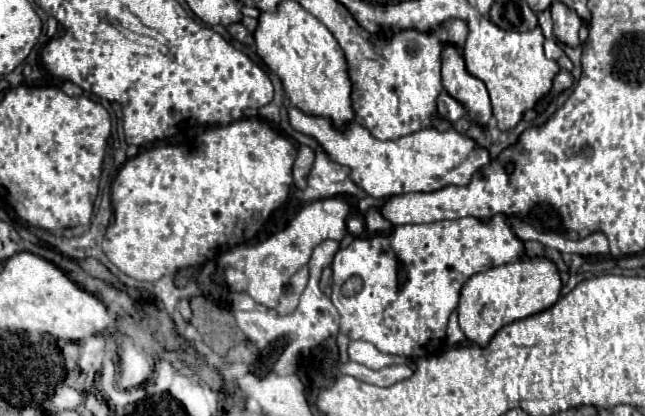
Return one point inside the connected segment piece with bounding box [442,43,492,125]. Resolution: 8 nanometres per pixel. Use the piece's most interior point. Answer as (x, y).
(471, 92)

